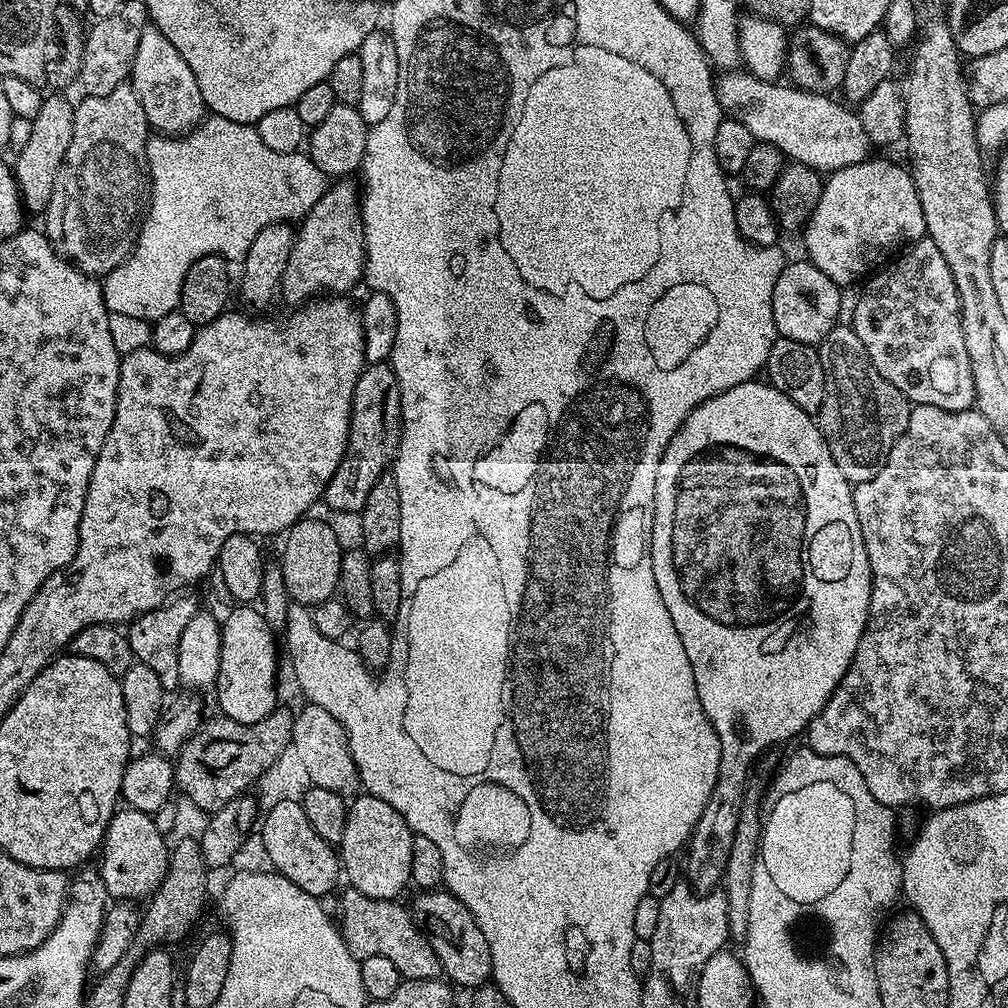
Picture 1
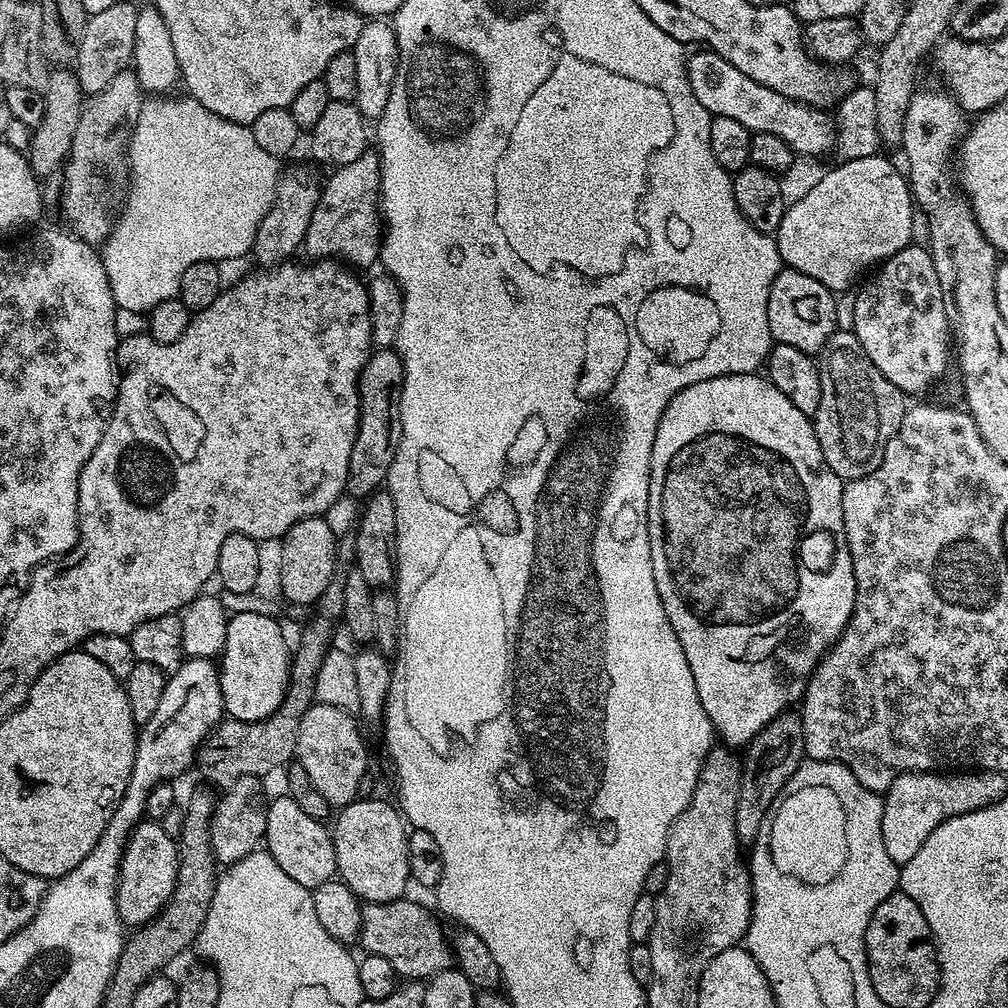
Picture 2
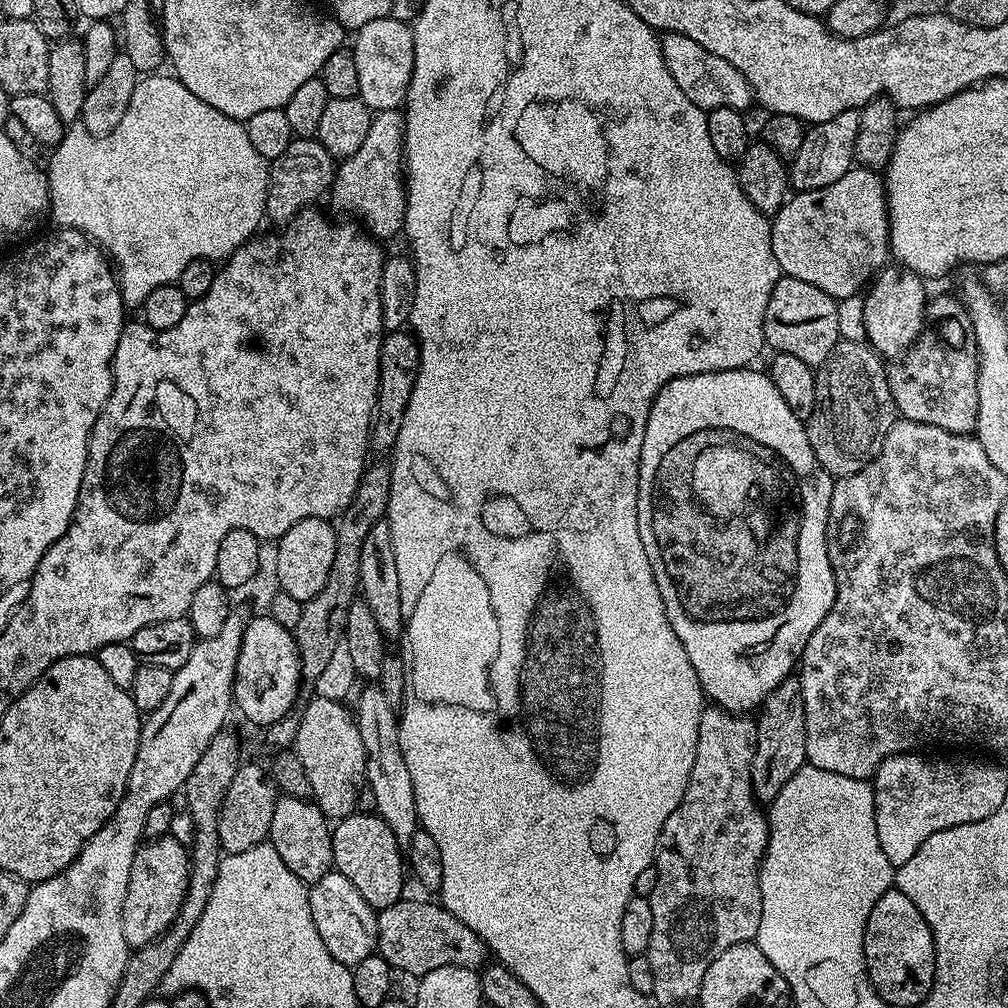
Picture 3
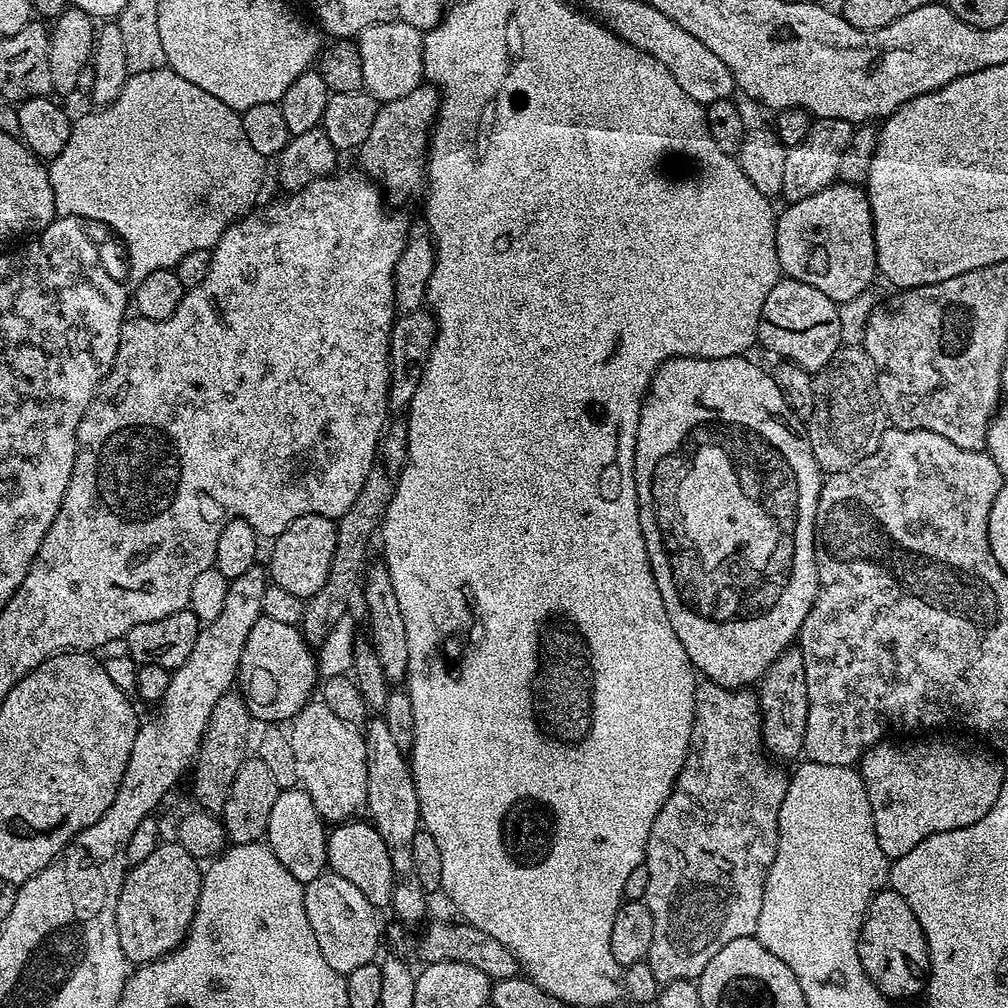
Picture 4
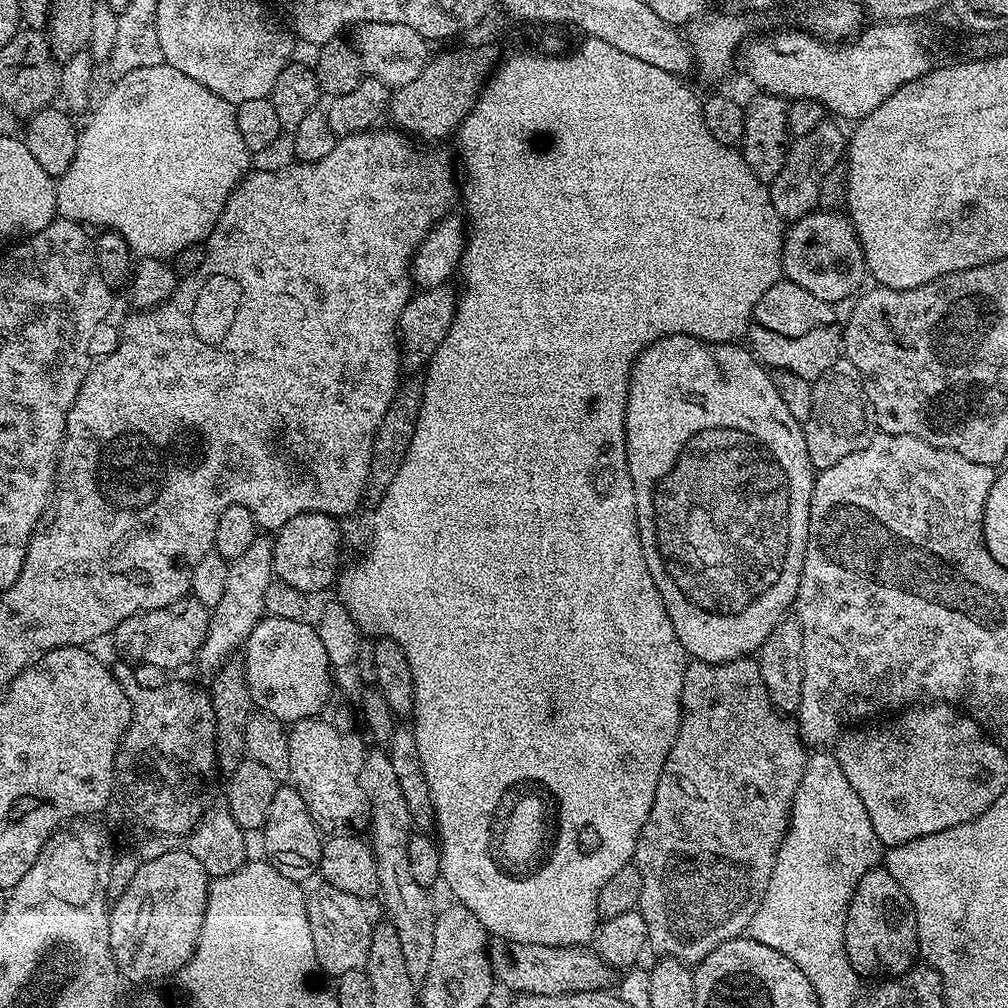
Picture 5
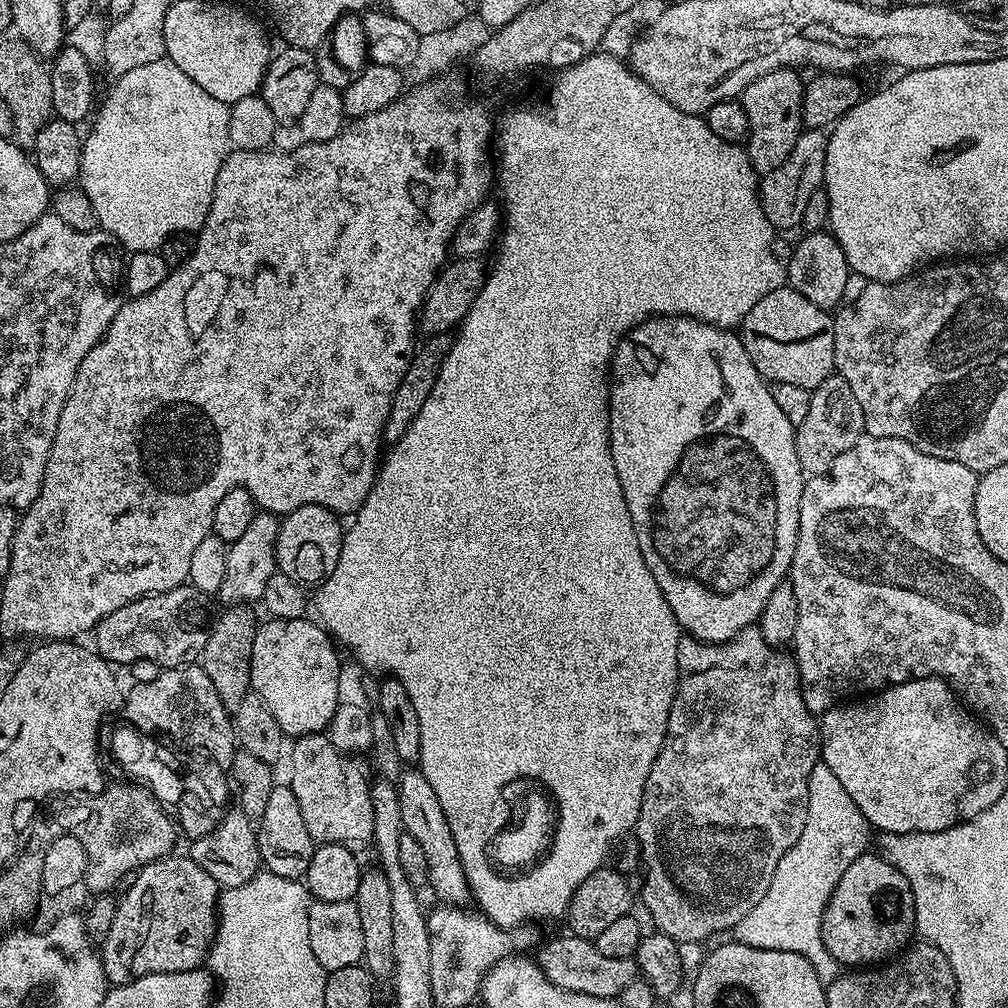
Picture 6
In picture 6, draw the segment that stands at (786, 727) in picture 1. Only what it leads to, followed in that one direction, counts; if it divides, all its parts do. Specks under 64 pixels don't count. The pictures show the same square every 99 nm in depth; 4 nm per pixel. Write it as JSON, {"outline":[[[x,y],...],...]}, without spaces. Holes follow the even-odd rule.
{"outline":[[[653,316],[651,320],[644,320],[635,328],[628,331],[627,337],[618,342],[616,353],[612,355],[612,366],[610,369],[611,387],[608,389],[608,437],[612,443],[612,457],[614,458],[614,470],[618,470],[618,478],[622,482],[622,494],[626,498],[626,506],[630,510],[630,518],[634,522],[634,530],[638,534],[638,546],[642,550],[642,558],[646,566],[650,566],[650,574],[654,574],[654,582],[662,590],[666,602],[670,602],[670,610],[674,610],[674,618],[679,622],[681,629],[687,635],[696,640],[702,640],[705,644],[721,644],[730,638],[737,636],[744,628],[753,627],[759,621],[762,610],[774,594],[774,586],[778,586],[792,571],[792,559],[794,558],[794,546],[798,542],[798,514],[800,513],[800,499],[806,474],[798,462],[798,450],[796,449],[796,430],[782,414],[782,409],[774,402],[769,381],[758,374],[754,362],[750,362],[750,354],[746,354],[744,341],[740,339],[735,331],[726,328],[715,328],[712,324],[694,322],[689,316]]]}

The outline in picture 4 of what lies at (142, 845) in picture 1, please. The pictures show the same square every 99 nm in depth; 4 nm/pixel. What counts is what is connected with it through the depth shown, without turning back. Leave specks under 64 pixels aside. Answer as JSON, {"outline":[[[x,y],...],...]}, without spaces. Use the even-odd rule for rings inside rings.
{"outline":[[[177,842],[160,843],[154,850],[154,854],[146,858],[146,862],[127,869],[116,907],[116,925],[118,938],[122,942],[122,954],[126,954],[129,965],[151,964],[153,960],[160,960],[184,943],[184,935],[188,933],[188,928],[192,925],[198,906],[201,879],[202,868],[196,857],[191,856]]]}

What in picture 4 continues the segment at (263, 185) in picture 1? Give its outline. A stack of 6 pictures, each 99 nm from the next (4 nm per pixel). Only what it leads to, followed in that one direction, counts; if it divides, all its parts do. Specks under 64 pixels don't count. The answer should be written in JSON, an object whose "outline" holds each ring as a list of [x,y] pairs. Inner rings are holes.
{"outline":[[[167,66],[149,72],[133,72],[122,86],[122,94],[118,94],[113,104],[92,111],[96,112],[90,113],[89,116],[75,117],[70,142],[66,142],[62,154],[58,154],[47,165],[50,186],[54,190],[54,202],[59,215],[74,216],[85,222],[97,220],[98,223],[113,228],[120,235],[120,240],[128,251],[128,268],[132,271],[133,281],[138,282],[146,278],[146,274],[154,274],[154,270],[175,269],[176,264],[182,262],[186,254],[194,254],[194,250],[215,248],[222,234],[235,220],[253,211],[257,203],[256,195],[264,184],[265,157],[260,156],[258,150],[254,150],[254,146],[250,146],[250,141],[246,139],[246,130],[242,130],[240,121],[241,113],[226,106],[226,102],[218,102],[214,94],[206,94],[202,86],[186,82],[186,78],[182,78]]]}

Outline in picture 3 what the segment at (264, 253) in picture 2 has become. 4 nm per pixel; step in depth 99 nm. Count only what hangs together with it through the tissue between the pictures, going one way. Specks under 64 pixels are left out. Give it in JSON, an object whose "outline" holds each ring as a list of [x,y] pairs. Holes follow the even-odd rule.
{"outline":[[[294,138],[290,142],[290,146],[286,146],[286,150],[282,150],[282,154],[277,160],[271,161],[270,179],[268,182],[268,201],[264,207],[267,219],[277,220],[277,225],[283,226],[288,221],[293,220],[301,212],[305,211],[323,192],[327,193],[331,189],[335,178],[338,164],[325,148],[320,145],[319,140],[315,138]]]}

